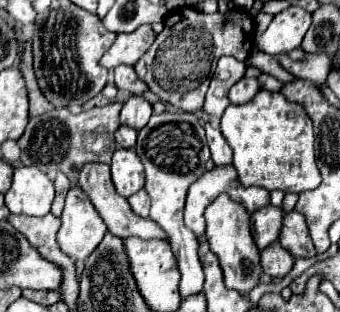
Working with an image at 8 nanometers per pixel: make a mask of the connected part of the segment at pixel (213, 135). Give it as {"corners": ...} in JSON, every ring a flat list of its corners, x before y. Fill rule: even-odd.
{"corners":[[205,123,205,131,207,131,207,143,211,149,211,159,215,161,215,165,229,165,231,163,231,147,227,145,221,129,211,127,211,123]]}

